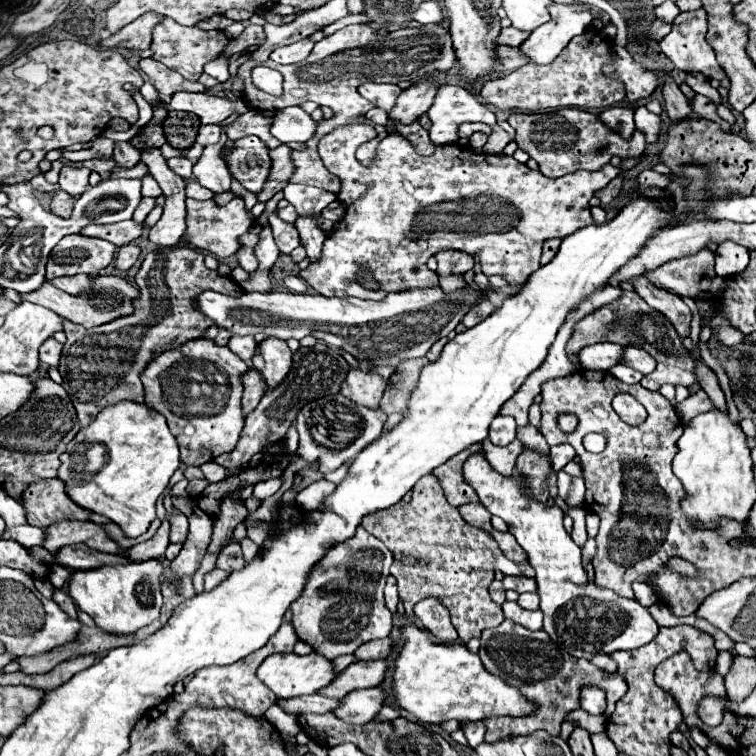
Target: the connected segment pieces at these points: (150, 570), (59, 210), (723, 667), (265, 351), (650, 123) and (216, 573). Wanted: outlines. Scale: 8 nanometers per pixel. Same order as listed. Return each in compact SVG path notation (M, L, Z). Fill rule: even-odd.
M155 559L143 561L143 563L129 563L129 565L117 565L117 567L101 567L101 569L91 569L91 571L75 571L69 573L67 569L58 565L51 567L49 578L57 589L68 586L69 595L77 603L81 611L91 615L95 619L95 625L111 635L133 635L139 629L149 627L155 619L159 619L159 609L161 609L161 593L159 593L159 583L161 583L161 573L165 569L165 563L159 563ZM139 583L149 583L151 593L153 593L153 607L145 607L137 601L135 587Z
M57 189L57 191L53 193L53 199L51 199L51 207L49 207L49 211L51 211L53 215L65 219L65 217L71 215L75 201L77 201L77 199L69 199L69 195L63 195L63 191Z
M719 651L717 656L717 673L727 675L729 669L731 669L731 659L733 659L733 655L729 651Z
M267 337L257 345L257 355L251 359L251 365L261 373L265 383L265 395L283 383L291 371L293 353L287 347L287 341L277 337Z
M643 105L635 109L635 125L645 135L647 145L655 145L661 135L661 119Z
M213 569L213 571L209 571L209 573L205 575L205 589L211 591L211 589L217 587L217 583L221 583L227 575L229 575L229 573L223 571L223 569Z

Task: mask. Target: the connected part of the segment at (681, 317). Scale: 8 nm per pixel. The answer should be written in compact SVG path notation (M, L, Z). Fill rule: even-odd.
M641 275L641 279L637 279L637 283L633 283L633 287L635 287L637 295L643 297L649 303L649 307L659 311L661 315L665 315L673 323L673 327L677 329L681 339L689 337L689 331L691 331L691 307L687 303L687 299L653 287L645 275Z

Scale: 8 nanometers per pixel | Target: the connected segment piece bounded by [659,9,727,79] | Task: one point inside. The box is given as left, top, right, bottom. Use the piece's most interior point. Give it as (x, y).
(686, 46)

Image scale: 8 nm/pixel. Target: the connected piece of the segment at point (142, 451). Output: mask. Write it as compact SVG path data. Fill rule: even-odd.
M117 403L105 407L89 427L83 427L77 433L71 453L67 451L61 455L57 479L65 483L65 493L73 503L107 517L121 527L125 537L139 537L155 519L157 497L163 495L177 467L179 445L171 435L165 417L157 415L157 411L147 405ZM95 445L101 445L105 455L103 463L97 465L93 465L87 455ZM75 455L81 459L77 465L73 465L73 459L77 459Z

